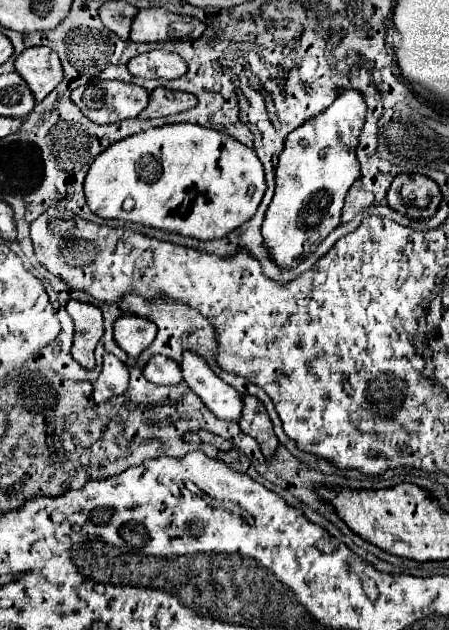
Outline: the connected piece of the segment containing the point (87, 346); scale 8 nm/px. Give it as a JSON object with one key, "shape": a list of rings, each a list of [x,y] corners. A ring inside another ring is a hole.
{"shape":[[[71,300],[67,304],[67,312],[75,322],[75,338],[71,354],[85,370],[93,370],[95,368],[93,350],[103,336],[101,310],[93,304]]]}

